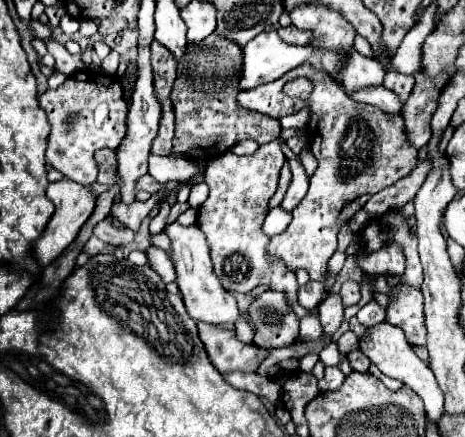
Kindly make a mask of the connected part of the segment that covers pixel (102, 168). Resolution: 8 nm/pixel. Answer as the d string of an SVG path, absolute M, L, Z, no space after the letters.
M111 149L97 151L97 153L95 153L95 161L97 161L97 167L99 167L97 183L113 185L113 183L115 183L115 167L117 167L115 151L111 151Z

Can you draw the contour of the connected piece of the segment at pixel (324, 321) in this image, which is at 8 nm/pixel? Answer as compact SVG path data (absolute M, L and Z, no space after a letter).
M329 293L327 299L319 305L319 323L323 327L323 337L329 339L343 321L343 303L337 293Z

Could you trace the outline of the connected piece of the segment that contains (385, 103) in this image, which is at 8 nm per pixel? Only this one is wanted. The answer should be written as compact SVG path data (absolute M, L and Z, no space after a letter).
M369 87L369 89L363 89L359 93L353 93L351 97L355 101L361 101L361 103L371 103L387 113L399 115L403 111L403 103L401 103L399 95L395 95L393 91L387 91L387 87Z

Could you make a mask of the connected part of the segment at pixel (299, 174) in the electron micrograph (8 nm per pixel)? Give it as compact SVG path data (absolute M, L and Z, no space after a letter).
M289 161L289 169L291 169L293 177L291 177L291 183L287 187L287 193L285 193L283 201L281 201L281 209L285 209L285 211L295 209L297 203L305 197L305 193L309 189L309 179L305 175L303 165L297 163L297 161Z

